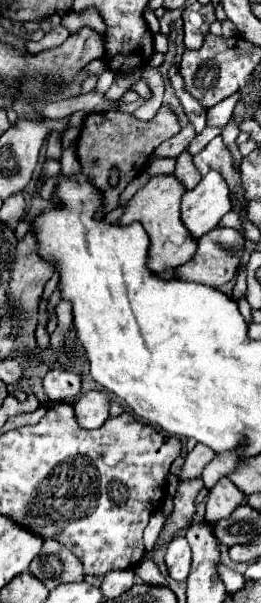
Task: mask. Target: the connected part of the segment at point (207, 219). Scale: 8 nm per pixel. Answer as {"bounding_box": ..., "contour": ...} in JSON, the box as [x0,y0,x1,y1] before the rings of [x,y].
{"bounding_box":[182,172,232,238],"contour":[[[208,172],[194,190],[188,190],[182,200],[182,220],[192,236],[200,238],[214,230],[220,218],[232,210],[230,190],[226,180],[216,172]]]}

